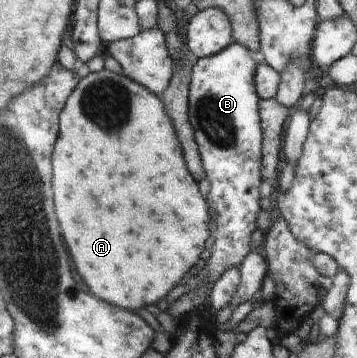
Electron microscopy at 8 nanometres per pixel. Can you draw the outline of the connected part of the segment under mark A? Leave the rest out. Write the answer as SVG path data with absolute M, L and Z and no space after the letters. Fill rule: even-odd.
M105 68L100 72L91 72L81 80L79 87L69 98L62 113L61 127L60 140L56 143L56 152L54 153L57 213L61 217L61 225L65 229L65 239L69 243L69 247L71 247L71 253L75 257L77 269L81 271L85 281L89 283L91 291L97 297L101 297L101 299L105 299L105 301L109 301L113 305L119 305L119 307L129 309L129 311L135 311L135 309L145 307L149 303L157 303L153 299L165 297L181 281L181 275L199 259L199 255L205 249L205 241L209 237L207 201L201 197L195 179L185 171L185 159L183 159L183 153L181 153L181 145L179 145L177 133L171 127L171 121L169 121L169 117L165 113L164 102L159 100L152 90L148 90L123 73L115 73ZM155 163L159 163L157 171L161 169L163 177L157 183L147 183L147 179L153 179L153 165Z

